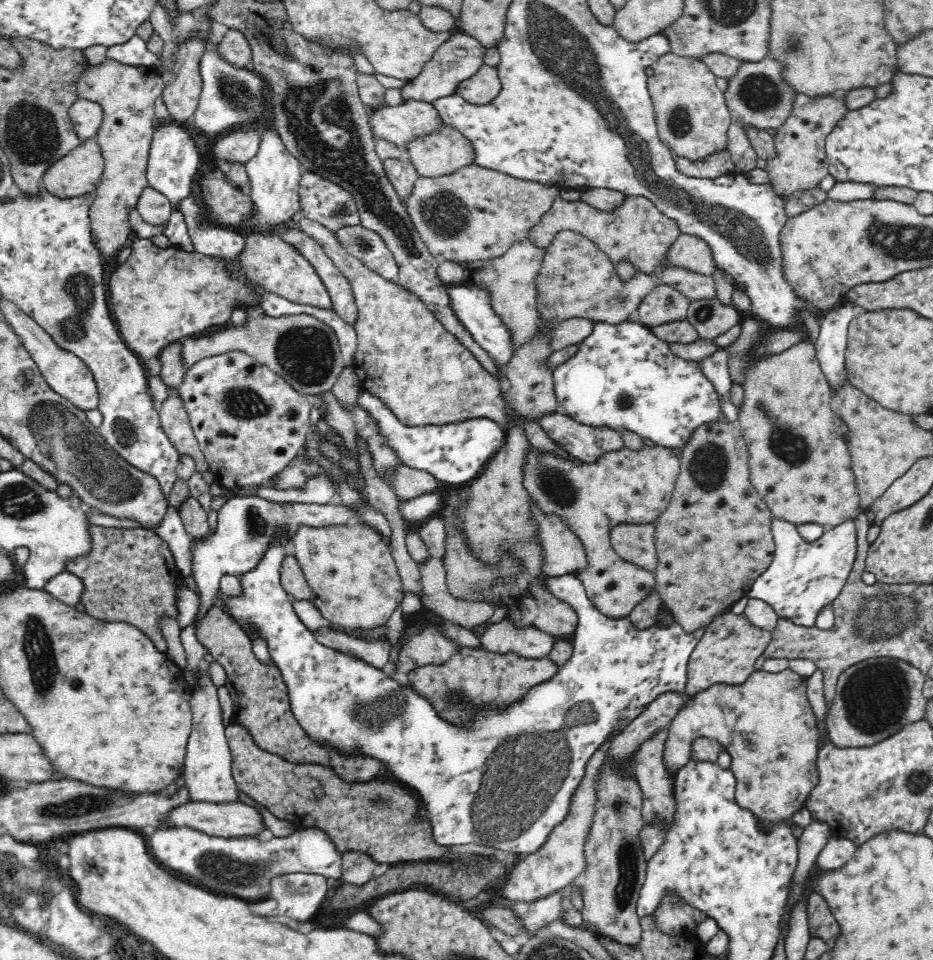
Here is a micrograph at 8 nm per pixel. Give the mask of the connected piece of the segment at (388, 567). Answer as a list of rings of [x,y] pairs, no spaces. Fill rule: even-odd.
[[[361,522],[352,528],[346,524],[324,528],[301,526],[289,549],[311,588],[311,603],[326,620],[342,628],[374,630],[385,625],[403,601],[405,591],[390,545],[370,525]]]

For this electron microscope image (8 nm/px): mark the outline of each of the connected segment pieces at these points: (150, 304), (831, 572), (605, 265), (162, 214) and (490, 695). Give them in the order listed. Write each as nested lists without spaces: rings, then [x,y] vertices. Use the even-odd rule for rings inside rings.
[[[248,234],[245,237],[246,246],[242,254],[238,254],[238,269],[227,272],[223,266],[223,258],[212,258],[194,250],[184,252],[175,246],[160,248],[151,239],[133,238],[131,242],[131,255],[111,270],[107,277],[109,281],[110,308],[114,309],[114,320],[118,322],[118,331],[130,350],[141,360],[145,366],[146,378],[159,375],[162,363],[160,363],[160,351],[174,341],[184,340],[214,326],[226,326],[230,324],[231,315],[238,307],[254,308],[260,306],[260,297],[256,293],[255,286],[262,287],[266,292],[278,294],[287,298],[289,302],[300,305],[310,305],[318,308],[332,310],[332,300],[328,289],[324,286],[320,275],[310,264],[309,260],[297,248],[288,244],[276,234],[264,236],[263,234]]]
[[[774,518],[771,524],[774,537],[774,558],[770,567],[754,582],[747,593],[748,598],[760,599],[770,605],[779,618],[787,618],[790,622],[802,627],[815,626],[820,610],[826,604],[833,604],[842,592],[848,576],[851,574],[853,564],[856,562],[856,526],[854,519],[845,520],[838,526],[827,527],[825,532],[814,542],[808,542],[800,536],[797,525],[791,522]]]
[[[563,230],[545,248],[537,274],[538,315],[548,325],[572,318],[592,320],[595,324],[621,324],[629,321],[629,316],[659,283],[656,275],[642,271],[637,271],[629,281],[622,281],[616,265],[598,245],[577,232]]]
[[[152,187],[144,189],[136,206],[143,222],[152,226],[166,225],[171,216],[171,202]]]
[[[460,647],[444,664],[424,665],[409,672],[404,679],[407,686],[413,686],[420,696],[433,704],[438,716],[460,726],[468,718],[476,718],[474,708],[508,708],[508,704],[522,700],[526,692],[556,676],[560,666],[552,659],[542,657],[529,659],[516,653],[496,653],[482,647]],[[448,694],[461,696],[463,703],[448,703]]]

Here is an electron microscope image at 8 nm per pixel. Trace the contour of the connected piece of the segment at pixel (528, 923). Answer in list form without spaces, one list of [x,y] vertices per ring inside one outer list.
[[[571,886],[559,889],[558,892],[542,897],[521,908],[521,923],[529,938],[536,936],[539,930],[548,926],[550,922],[561,918],[562,910],[560,906],[561,898],[566,896],[570,898]]]

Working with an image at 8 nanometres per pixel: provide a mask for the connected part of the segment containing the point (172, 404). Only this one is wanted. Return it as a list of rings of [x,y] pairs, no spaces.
[[[174,387],[168,388],[167,392],[168,396],[162,402],[159,410],[159,419],[163,430],[174,447],[178,449],[180,456],[186,454],[194,458],[196,471],[202,474],[208,485],[211,485],[214,481],[213,473],[209,469],[209,464],[203,455],[199,442],[193,434],[184,401]]]

